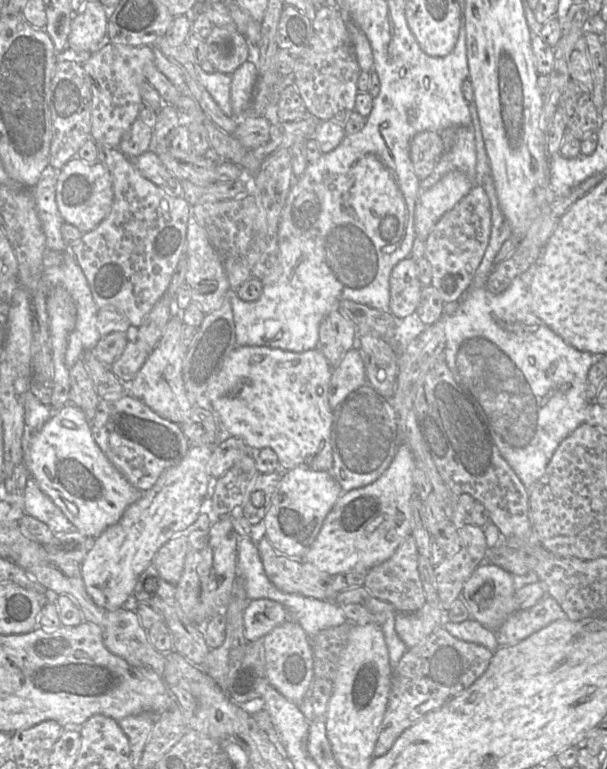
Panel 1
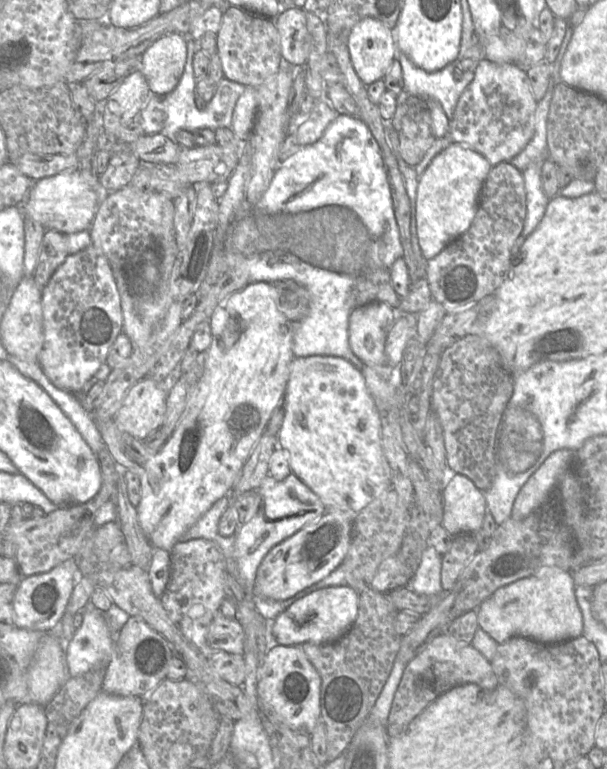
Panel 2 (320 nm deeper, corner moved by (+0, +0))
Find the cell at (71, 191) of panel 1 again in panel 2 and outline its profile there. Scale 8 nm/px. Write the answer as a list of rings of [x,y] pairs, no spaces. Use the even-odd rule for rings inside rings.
[[[78,169],[35,181],[21,204],[24,217],[63,234],[89,230],[97,210],[98,194]]]

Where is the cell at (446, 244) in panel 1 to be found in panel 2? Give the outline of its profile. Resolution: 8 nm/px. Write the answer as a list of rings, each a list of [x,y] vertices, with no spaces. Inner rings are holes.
[[[500,162],[492,166],[483,184],[477,213],[469,229],[428,260],[426,265],[426,278],[432,298],[444,307],[447,314],[461,313],[479,305],[480,300],[499,288],[511,267],[511,249],[521,234],[525,217],[526,191],[522,172],[509,162]]]

